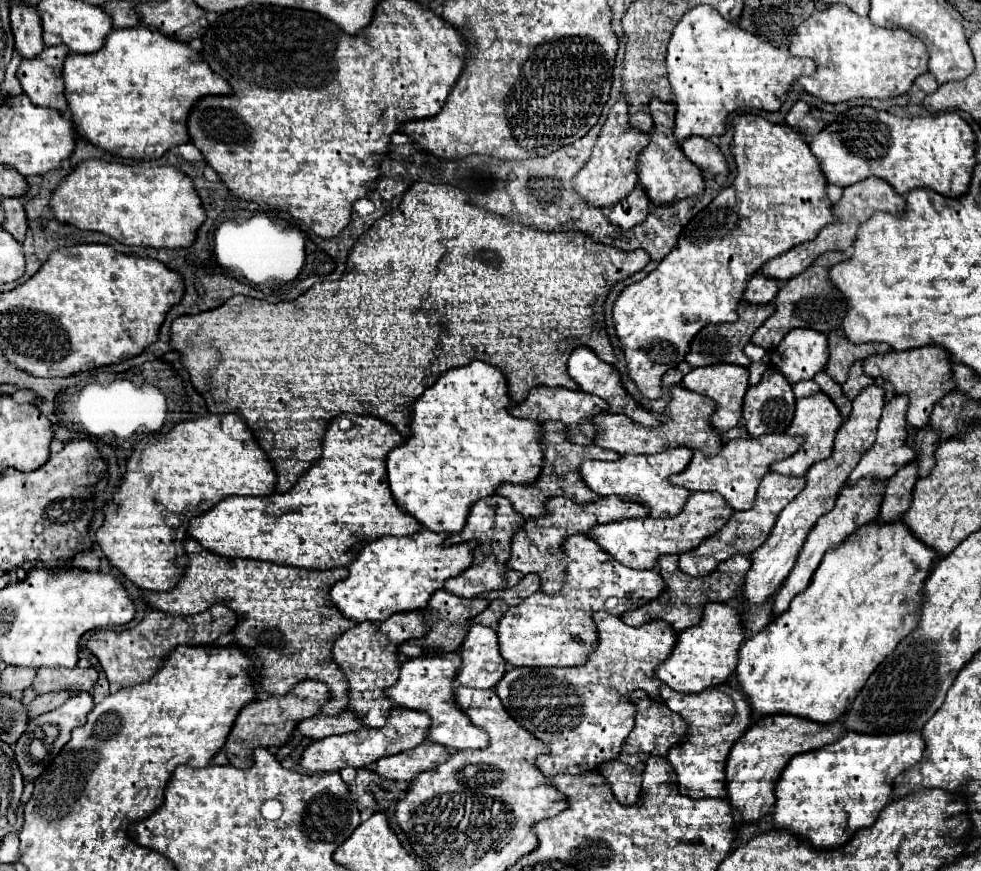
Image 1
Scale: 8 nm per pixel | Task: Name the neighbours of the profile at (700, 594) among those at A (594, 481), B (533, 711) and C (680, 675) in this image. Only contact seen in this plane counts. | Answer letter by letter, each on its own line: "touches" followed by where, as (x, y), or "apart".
A: apart
B: touches (648, 622)
C: touches (701, 613)

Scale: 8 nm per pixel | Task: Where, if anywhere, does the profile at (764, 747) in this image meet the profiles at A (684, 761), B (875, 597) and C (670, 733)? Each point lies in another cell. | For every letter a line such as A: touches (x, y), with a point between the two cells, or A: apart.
A: touches (727, 758)
B: touches (798, 717)
C: apart

